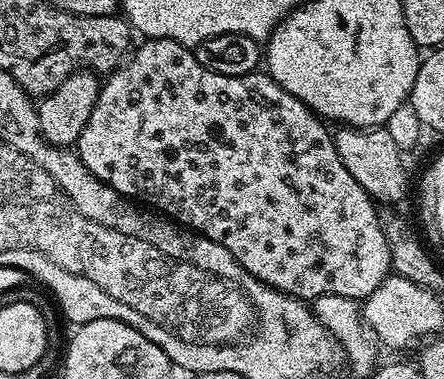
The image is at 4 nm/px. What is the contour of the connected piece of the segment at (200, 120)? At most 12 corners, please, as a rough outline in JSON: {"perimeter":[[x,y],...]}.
{"perimeter":[[146,38],[78,157],[298,300],[392,272],[331,129]]}

